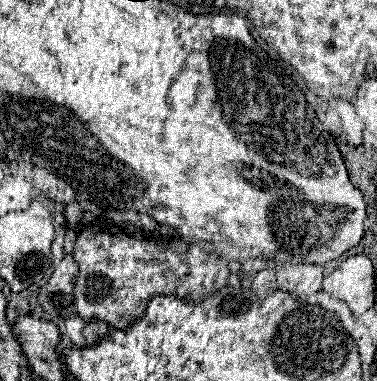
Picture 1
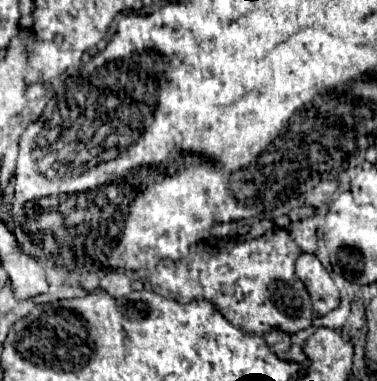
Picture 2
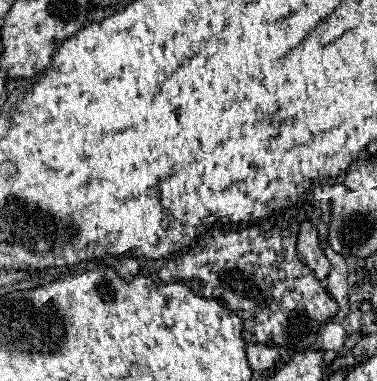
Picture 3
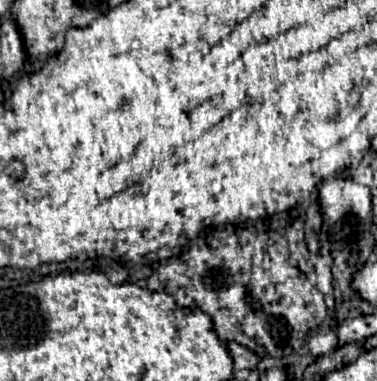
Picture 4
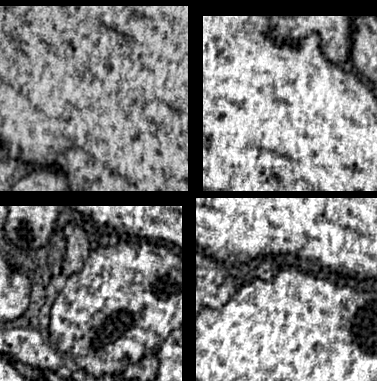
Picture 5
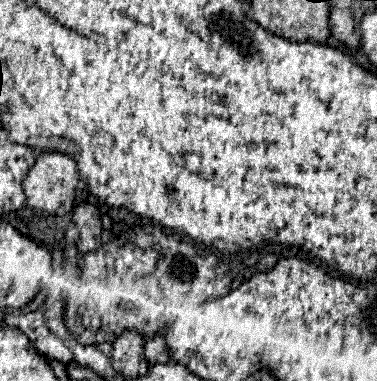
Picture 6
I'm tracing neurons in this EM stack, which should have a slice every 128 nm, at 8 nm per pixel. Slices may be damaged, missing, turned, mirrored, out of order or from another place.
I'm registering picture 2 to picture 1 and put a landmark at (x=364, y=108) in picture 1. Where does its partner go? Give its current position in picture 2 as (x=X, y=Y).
(x=7, y=101)

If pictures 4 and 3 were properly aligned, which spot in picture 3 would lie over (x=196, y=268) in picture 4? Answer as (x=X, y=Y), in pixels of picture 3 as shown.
(x=204, y=261)

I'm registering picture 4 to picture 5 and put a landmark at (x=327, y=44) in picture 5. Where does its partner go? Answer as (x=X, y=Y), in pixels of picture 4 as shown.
(x=60, y=28)

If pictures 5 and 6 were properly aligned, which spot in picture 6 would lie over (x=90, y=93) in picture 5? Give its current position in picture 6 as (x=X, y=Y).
(x=98, y=90)

